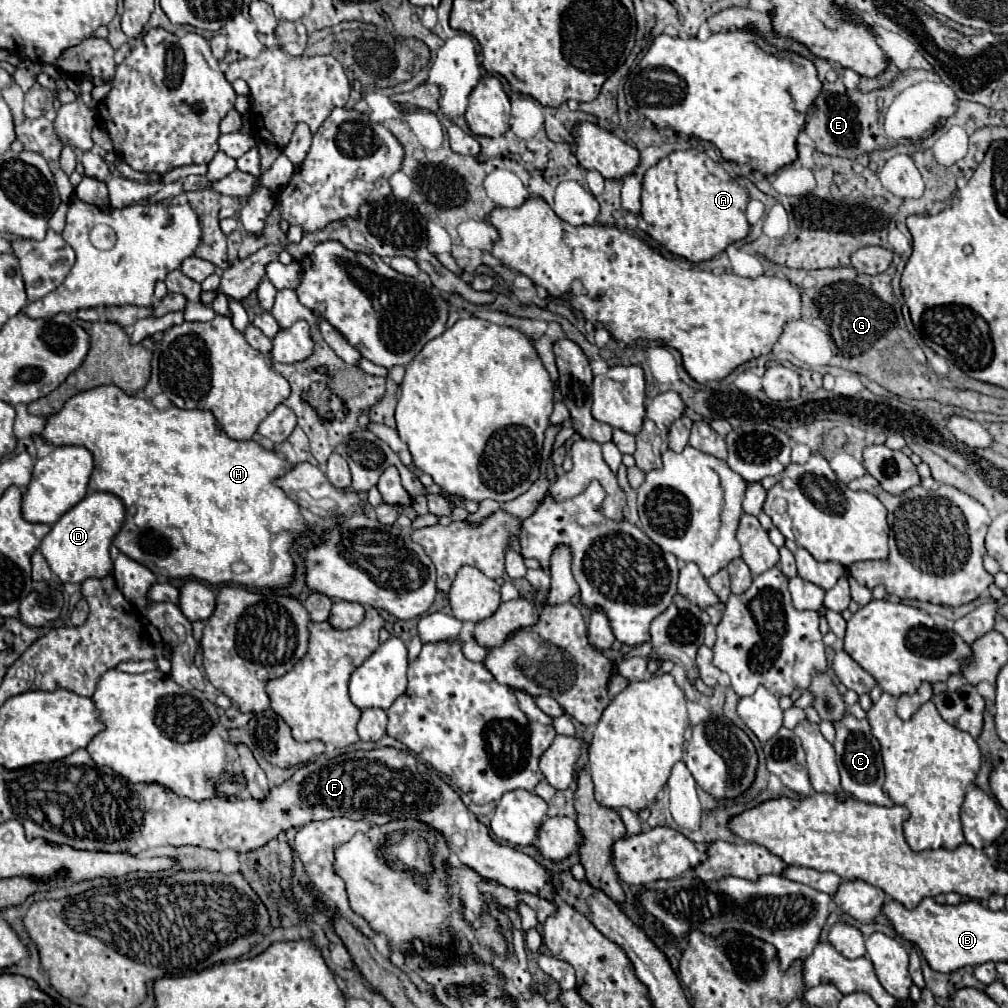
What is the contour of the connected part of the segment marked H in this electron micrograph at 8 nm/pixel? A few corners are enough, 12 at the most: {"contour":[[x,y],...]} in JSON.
{"contour":[[99,386],[41,432],[91,450],[155,576],[287,588],[291,464],[209,410]]}

